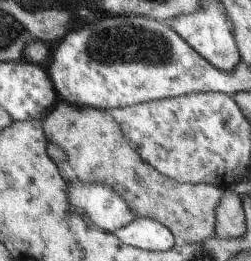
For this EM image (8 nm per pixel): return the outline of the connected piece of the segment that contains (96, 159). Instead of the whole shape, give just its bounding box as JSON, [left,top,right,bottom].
[41,102,225,244]

